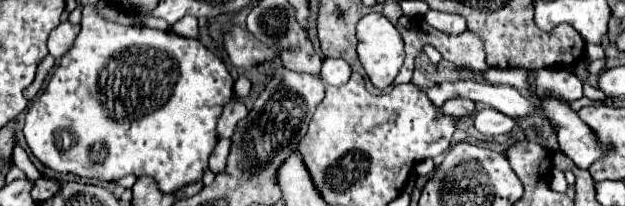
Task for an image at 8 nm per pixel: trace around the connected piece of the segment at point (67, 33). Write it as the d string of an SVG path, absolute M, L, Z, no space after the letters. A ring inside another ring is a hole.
M60 22L52 30L52 34L48 38L48 50L50 50L50 54L54 58L62 58L70 50L70 46L72 46L78 30L80 30L80 26L74 26L70 22Z

